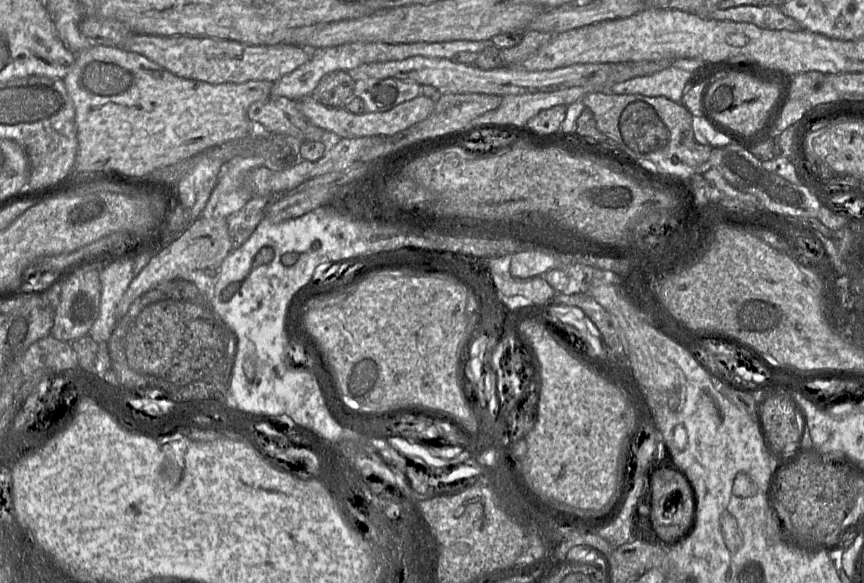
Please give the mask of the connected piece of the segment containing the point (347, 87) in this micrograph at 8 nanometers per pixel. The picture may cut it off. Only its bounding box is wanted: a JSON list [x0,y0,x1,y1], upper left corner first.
[311,71,355,107]

